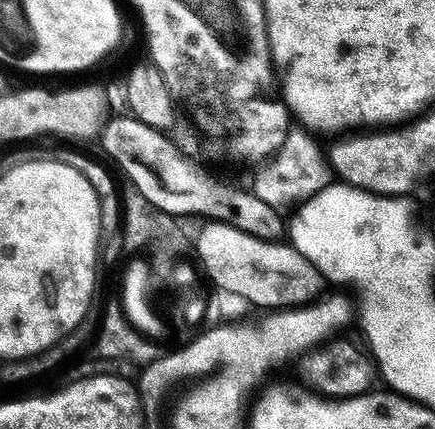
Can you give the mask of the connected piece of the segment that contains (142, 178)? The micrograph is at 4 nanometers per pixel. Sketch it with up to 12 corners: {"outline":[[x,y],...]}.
{"outline":[[130,116],[103,150],[149,204],[200,214],[266,242],[284,215],[186,162],[164,131]]}

